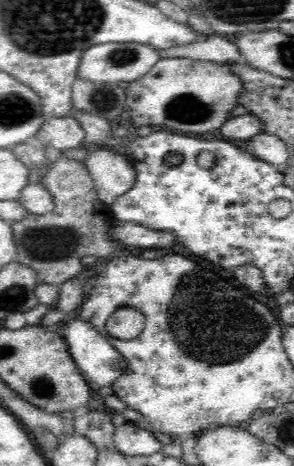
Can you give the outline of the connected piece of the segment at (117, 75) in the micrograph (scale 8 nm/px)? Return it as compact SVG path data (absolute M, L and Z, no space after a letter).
M134 42L105 43L91 46L79 58L77 77L98 83L131 82L145 76L160 59L159 50L146 44Z

